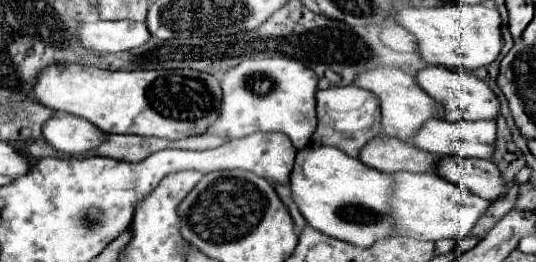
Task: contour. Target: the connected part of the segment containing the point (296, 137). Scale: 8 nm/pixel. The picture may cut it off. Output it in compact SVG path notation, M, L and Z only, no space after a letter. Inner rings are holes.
M246 59L222 77L222 111L210 135L224 135L230 139L252 133L284 133L290 137L294 149L304 149L316 127L316 75L294 59Z

